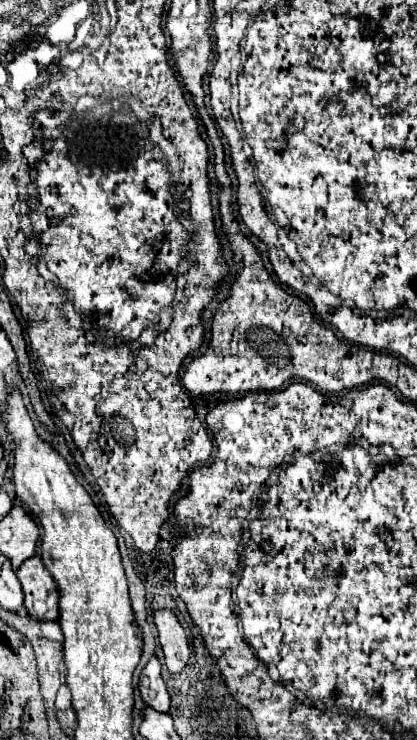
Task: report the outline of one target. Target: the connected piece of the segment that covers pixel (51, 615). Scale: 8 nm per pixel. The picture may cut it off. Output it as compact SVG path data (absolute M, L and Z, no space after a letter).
M38 555L26 559L16 571L22 591L24 607L30 617L38 621L56 621L58 619L58 589L54 579L42 565Z

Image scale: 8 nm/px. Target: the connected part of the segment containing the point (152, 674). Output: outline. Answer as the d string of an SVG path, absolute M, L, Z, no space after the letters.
M156 655L142 669L138 689L142 693L142 699L150 707L154 707L158 711L168 711L170 709L170 697L168 697L166 685L164 685L164 679L160 675L160 661L158 661Z

